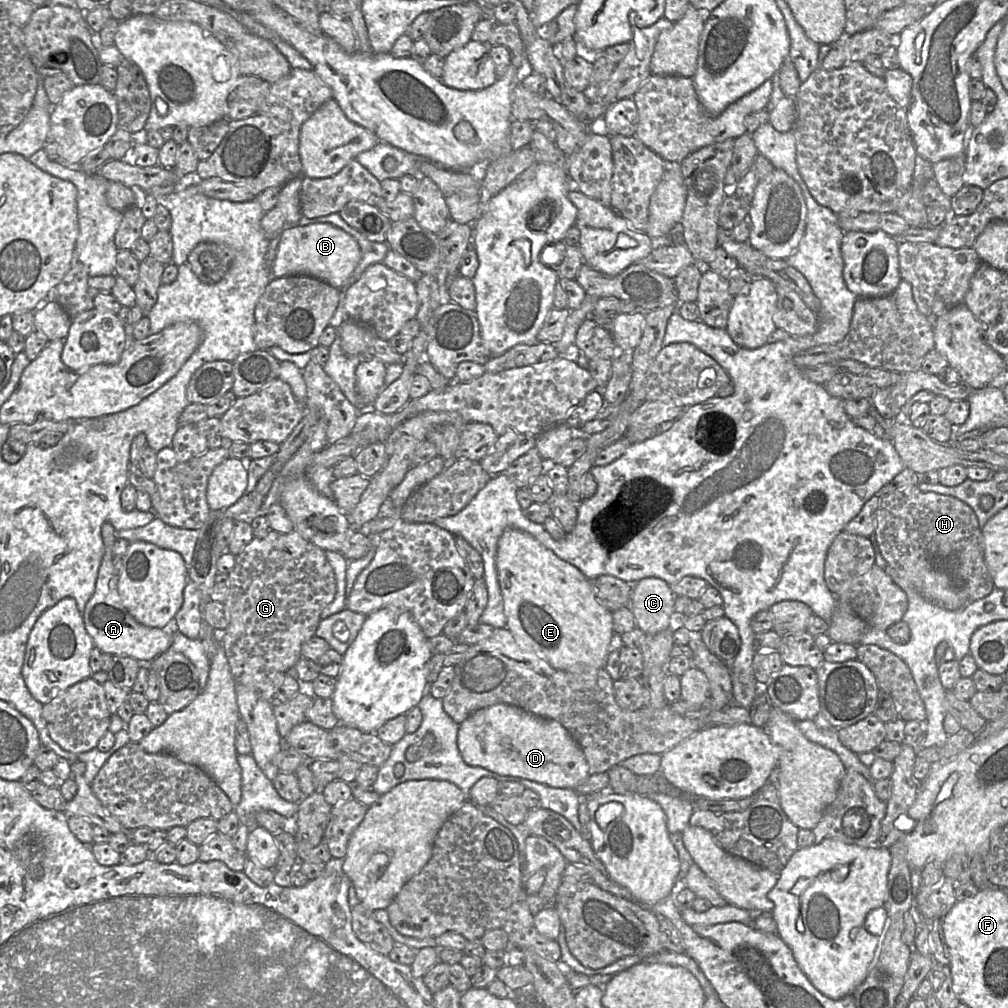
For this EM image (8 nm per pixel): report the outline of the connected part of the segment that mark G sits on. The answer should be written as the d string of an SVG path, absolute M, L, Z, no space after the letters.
M271 530L264 538L254 539L245 547L245 549L236 555L236 562L234 568L228 573L228 589L229 594L224 602L230 614L230 623L225 630L217 630L219 634L219 644L222 645L226 655L229 668L234 680L234 687L236 694L238 692L247 692L248 690L255 691L260 698L272 701L275 692L282 684L285 676L293 672L293 668L301 655L302 644L315 635L315 631L321 621L320 615L322 611L330 604L336 593L336 580L333 569L327 561L325 551L308 540L304 539L297 531L287 534L279 533Z

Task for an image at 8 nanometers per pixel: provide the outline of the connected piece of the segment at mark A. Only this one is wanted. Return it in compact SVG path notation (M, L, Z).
M110 522L102 526L104 553L99 567L95 591L82 612L85 628L93 639L94 645L104 654L129 656L141 663L147 663L169 650L176 631L171 626L153 628L139 623L125 608L118 592L118 573L112 564L113 544L116 530Z

